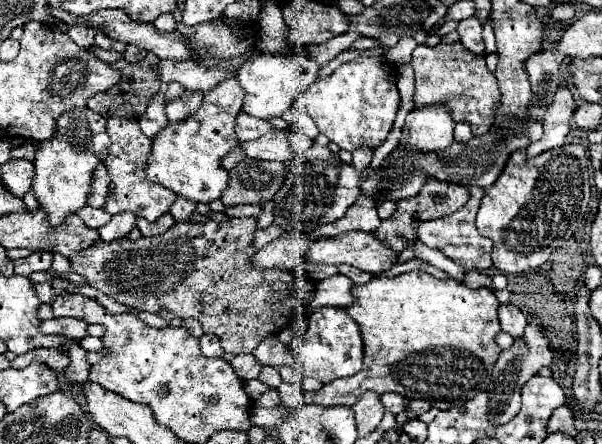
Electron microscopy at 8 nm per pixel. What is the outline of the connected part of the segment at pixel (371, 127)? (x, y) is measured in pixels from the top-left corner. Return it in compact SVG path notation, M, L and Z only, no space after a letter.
M362 54L350 62L344 62L326 78L320 78L308 86L302 92L300 106L304 106L320 134L338 144L342 150L352 152L362 144L378 148L384 144L388 132L392 130L400 106L396 70L392 64L384 62L382 56Z

